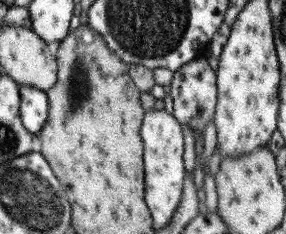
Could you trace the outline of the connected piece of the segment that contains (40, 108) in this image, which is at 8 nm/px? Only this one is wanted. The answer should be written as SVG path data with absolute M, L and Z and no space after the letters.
M20 84L21 101L19 115L21 123L30 134L37 135L47 121L49 104L47 94L39 88Z

